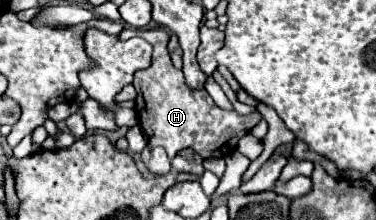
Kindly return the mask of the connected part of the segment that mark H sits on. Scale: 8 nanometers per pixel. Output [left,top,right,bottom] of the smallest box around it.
[119,27,263,159]

